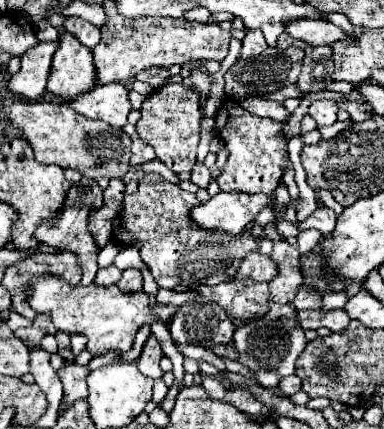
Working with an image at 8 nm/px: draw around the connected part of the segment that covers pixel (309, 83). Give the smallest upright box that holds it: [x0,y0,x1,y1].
[297,41,333,95]

